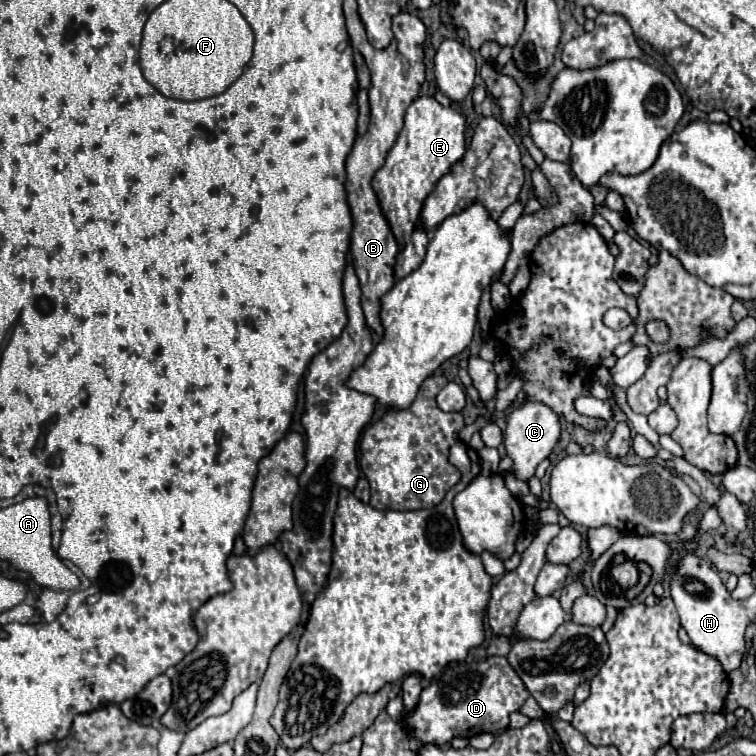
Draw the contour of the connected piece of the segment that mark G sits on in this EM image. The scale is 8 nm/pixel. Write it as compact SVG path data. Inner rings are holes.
M446 375L428 377L408 409L388 411L364 431L360 441L360 469L370 483L372 507L382 511L416 511L434 507L444 499L446 491L458 483L460 471L450 465L446 457L450 439L458 439L464 418L460 413L444 413L436 405L436 395L446 383Z

